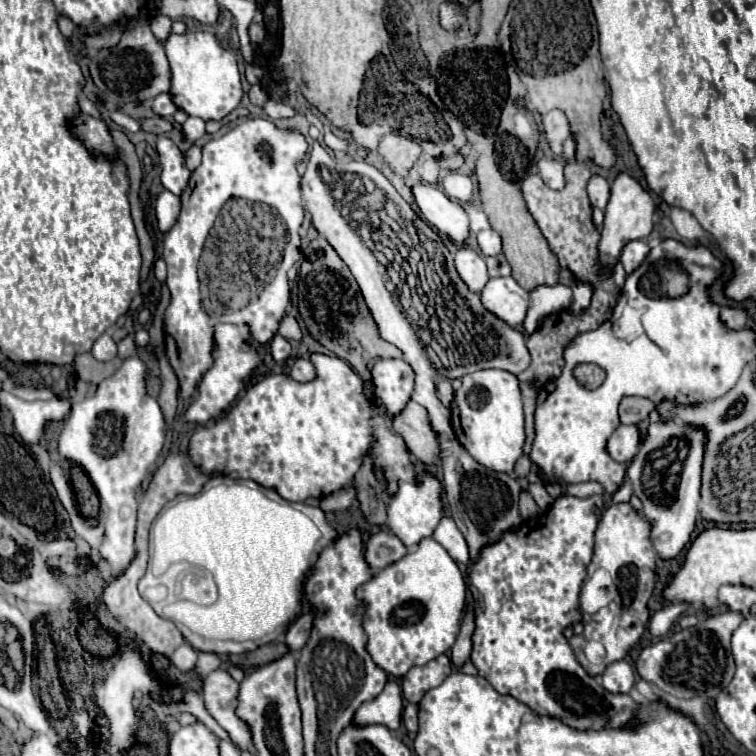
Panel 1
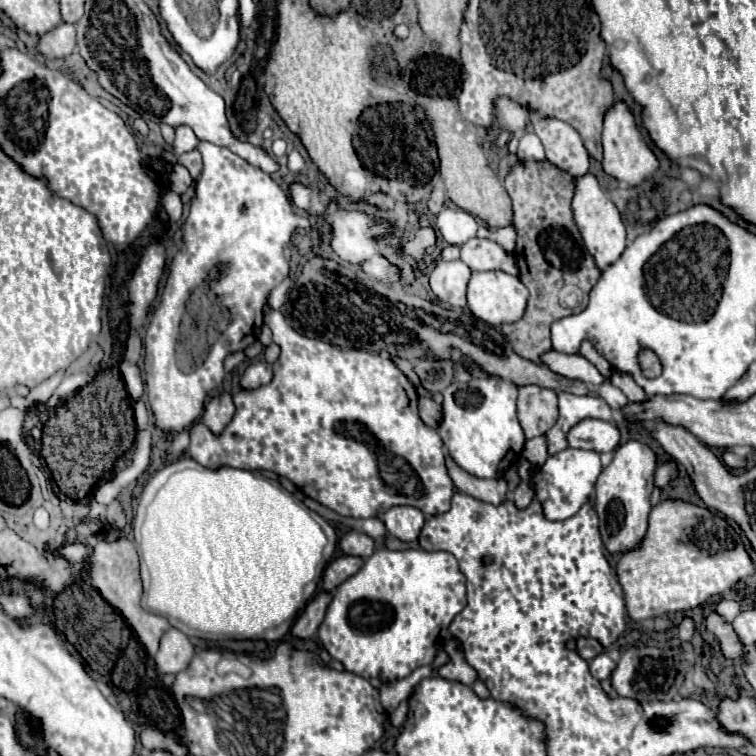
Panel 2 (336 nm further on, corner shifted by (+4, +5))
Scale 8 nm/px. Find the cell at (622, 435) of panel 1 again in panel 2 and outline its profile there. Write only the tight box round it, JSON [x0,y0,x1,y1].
[567,419,619,453]

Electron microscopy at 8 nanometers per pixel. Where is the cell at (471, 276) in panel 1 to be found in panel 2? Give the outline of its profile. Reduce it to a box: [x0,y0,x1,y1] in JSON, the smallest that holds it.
[429,261,471,307]

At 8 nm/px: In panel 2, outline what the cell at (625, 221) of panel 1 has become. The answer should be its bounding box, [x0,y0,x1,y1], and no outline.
[603,101,659,185]

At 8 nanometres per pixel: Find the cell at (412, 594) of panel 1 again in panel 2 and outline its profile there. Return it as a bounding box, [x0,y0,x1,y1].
[317,549,465,683]

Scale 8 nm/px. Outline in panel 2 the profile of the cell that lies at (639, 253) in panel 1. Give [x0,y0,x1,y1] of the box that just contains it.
[571,173,625,271]

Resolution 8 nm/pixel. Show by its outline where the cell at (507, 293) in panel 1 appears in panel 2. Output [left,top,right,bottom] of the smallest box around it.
[467,271,529,327]

